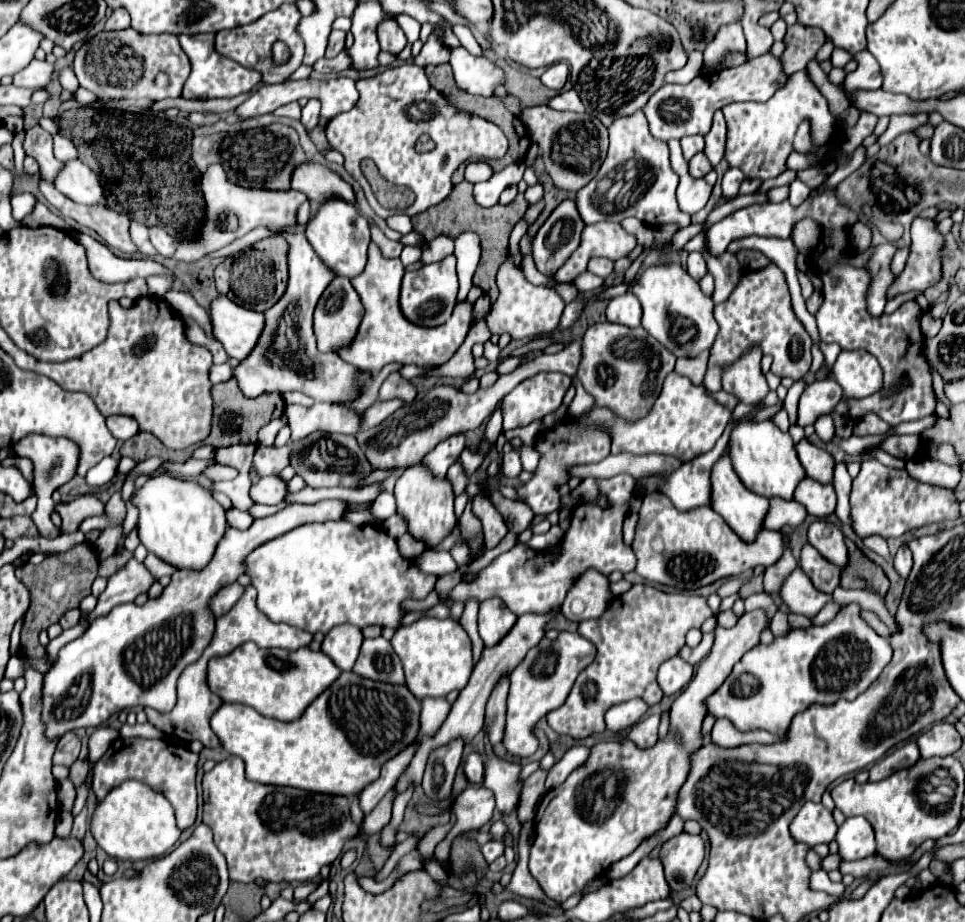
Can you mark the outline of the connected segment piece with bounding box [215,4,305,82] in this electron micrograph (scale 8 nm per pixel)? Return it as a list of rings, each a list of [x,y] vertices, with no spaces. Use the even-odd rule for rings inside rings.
[[[283,4],[283,8],[261,16],[255,24],[249,26],[239,26],[233,30],[221,30],[215,34],[215,49],[221,52],[223,56],[239,62],[241,66],[259,70],[263,74],[263,82],[277,82],[279,78],[279,68],[291,68],[293,64],[301,64],[303,62],[303,38],[297,32],[297,24],[301,22],[301,12],[295,4]],[[277,40],[281,40],[283,44],[287,44],[291,56],[287,62],[283,64],[275,64],[269,60],[269,46],[273,46]]]

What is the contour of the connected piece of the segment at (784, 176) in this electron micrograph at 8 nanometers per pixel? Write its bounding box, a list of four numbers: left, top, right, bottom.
[757,170,797,193]

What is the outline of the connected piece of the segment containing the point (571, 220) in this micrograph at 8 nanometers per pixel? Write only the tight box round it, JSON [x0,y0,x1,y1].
[533,198,585,276]

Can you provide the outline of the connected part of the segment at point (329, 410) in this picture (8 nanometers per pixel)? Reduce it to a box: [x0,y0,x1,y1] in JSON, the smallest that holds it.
[287,402,359,442]

